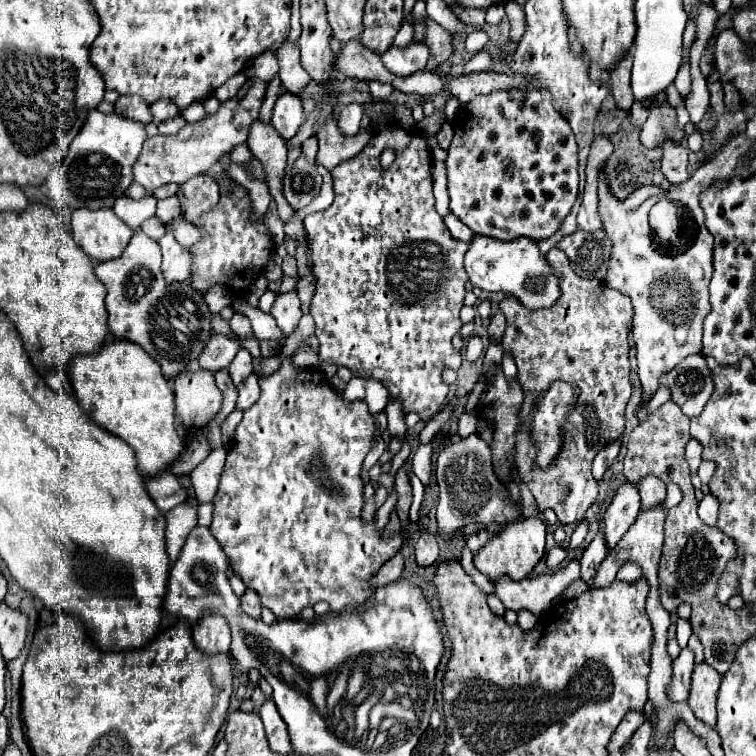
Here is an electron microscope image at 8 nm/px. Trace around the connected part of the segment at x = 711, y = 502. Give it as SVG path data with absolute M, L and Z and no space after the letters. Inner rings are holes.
M710 493L704 495L704 499L700 501L700 507L698 507L700 519L702 519L706 525L716 525L718 507L720 507L720 503L716 503L716 497L712 497Z

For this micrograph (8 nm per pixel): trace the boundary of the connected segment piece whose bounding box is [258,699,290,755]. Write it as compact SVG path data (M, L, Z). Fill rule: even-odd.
M266 699L258 711L264 727L266 727L266 737L270 743L270 749L282 755L290 753L290 739L288 739L288 731L280 719L280 713L276 711L276 703L272 703L272 699Z

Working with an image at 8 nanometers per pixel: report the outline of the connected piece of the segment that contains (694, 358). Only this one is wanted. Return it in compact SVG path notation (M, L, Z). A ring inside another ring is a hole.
M690 355L666 375L666 385L672 391L672 401L690 419L700 417L706 401L714 391L710 369L702 355Z

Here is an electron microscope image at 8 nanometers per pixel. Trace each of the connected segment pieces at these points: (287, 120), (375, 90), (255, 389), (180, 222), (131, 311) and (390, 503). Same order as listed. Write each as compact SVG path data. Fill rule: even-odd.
M282 93L274 105L274 115L272 115L272 125L276 131L284 137L290 139L298 133L300 125L306 121L304 109L302 109L302 99L294 93Z
M366 81L366 87L376 99L386 99L394 89L390 83L380 83L380 81Z
M248 375L240 385L238 385L238 401L236 407L238 409L248 409L260 395L260 387L258 387L258 375Z
M178 217L178 219L172 219L172 227L176 231L176 239L180 243L184 243L184 247L192 247L194 243L198 243L202 237L204 237L204 229L186 221L184 217Z
M136 233L124 253L118 259L104 261L96 267L96 277L106 285L106 311L108 311L108 327L110 333L128 339L132 343L138 343L160 367L162 373L170 379L174 373L184 371L192 361L198 359L200 351L204 349L204 343L212 337L212 311L204 303L204 295L200 291L192 291L192 285L188 283L168 283L160 271L160 245L158 241L150 239L144 233ZM186 301L192 301L196 305L194 311L190 311Z
M393 489L392 494L388 496L385 503L377 509L374 518L377 528L383 528L387 525L390 520L391 513L396 507L397 499L396 490Z

